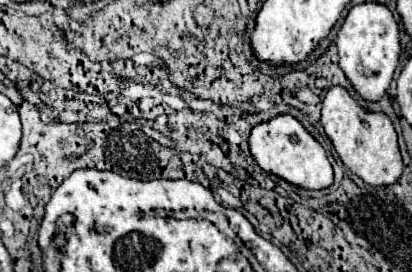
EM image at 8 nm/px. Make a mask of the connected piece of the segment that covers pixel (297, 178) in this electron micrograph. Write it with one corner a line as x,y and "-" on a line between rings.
278,115
256,125
250,133
250,153
266,173
272,173
296,187
326,189
334,181
332,165
328,163
324,147
290,115

